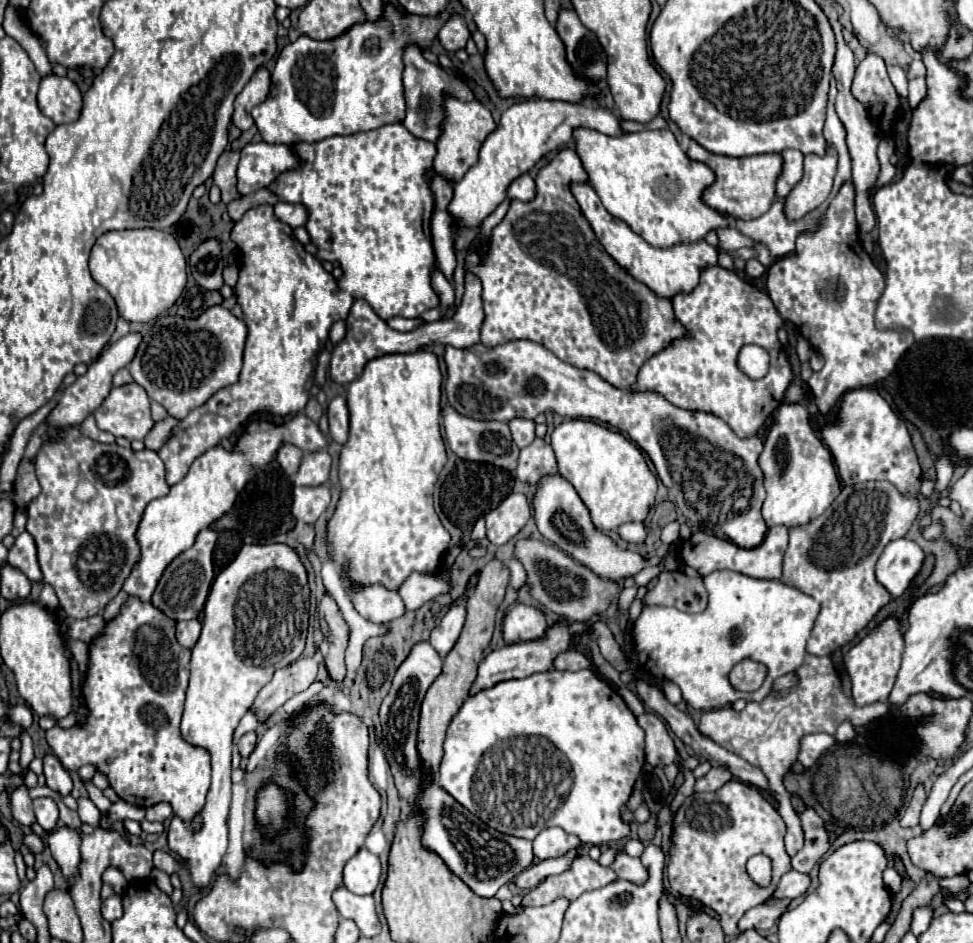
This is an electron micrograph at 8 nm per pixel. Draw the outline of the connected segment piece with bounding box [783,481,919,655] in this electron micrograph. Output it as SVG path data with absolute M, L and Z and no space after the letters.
M867 481L861 485L843 487L833 505L805 527L789 531L789 547L783 557L783 583L811 595L819 605L819 615L815 619L811 637L807 641L807 653L811 655L831 655L837 647L853 641L853 637L875 617L875 613L891 601L889 591L875 579L875 563L881 549L907 533L919 515L919 501L915 497L901 495L887 481Z

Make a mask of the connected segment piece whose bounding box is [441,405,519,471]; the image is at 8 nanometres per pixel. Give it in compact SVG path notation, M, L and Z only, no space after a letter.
M445 405L441 411L443 417L443 427L445 427L445 437L449 443L449 449L467 461L481 461L481 463L491 463L501 469L513 471L517 465L517 455L519 447L515 447L507 423L501 421L477 421L465 415L459 415L451 405Z

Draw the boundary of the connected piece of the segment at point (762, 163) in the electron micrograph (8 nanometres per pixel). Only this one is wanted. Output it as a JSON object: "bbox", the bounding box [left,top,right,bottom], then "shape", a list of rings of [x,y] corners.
{"bbox":[687,141,783,221],"shape":[[[691,141],[689,149],[687,149],[687,155],[693,161],[705,163],[715,173],[715,181],[701,195],[701,199],[707,207],[719,211],[725,217],[749,221],[749,219],[761,217],[773,205],[773,201],[775,201],[775,183],[777,183],[777,177],[781,173],[781,165],[783,165],[779,155],[769,153],[769,155],[751,155],[751,157],[735,159],[735,157],[709,153],[697,141]]]}

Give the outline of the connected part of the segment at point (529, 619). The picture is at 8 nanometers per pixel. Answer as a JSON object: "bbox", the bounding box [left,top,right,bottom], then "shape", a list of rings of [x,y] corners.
{"bbox":[503,603,547,643],"shape":[[[517,603],[509,609],[503,621],[503,639],[507,643],[523,643],[543,637],[547,631],[547,621],[541,609]]]}

